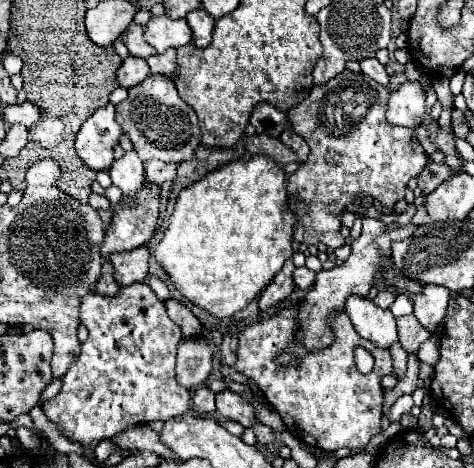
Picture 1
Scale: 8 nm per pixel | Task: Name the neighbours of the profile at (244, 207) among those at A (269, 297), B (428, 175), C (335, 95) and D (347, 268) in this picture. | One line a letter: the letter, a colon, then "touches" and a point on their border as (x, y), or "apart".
A: touches (274, 276)
B: apart
C: touches (295, 227)
D: apart

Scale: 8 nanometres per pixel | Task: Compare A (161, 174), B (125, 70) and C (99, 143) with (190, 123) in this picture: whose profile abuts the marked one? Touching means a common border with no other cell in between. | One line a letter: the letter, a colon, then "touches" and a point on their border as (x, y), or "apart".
A: touches (160, 160)
B: touches (140, 82)
C: touches (117, 120)

